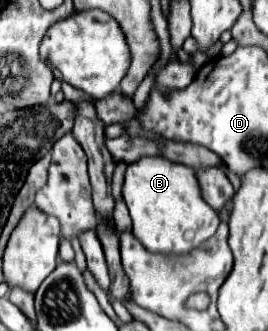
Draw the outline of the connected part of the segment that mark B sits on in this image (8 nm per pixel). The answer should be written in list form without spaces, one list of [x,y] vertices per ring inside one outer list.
[[[144,156],[128,164],[122,196],[128,204],[136,238],[150,250],[162,254],[186,254],[214,236],[220,218],[202,200],[196,172],[162,156]]]

